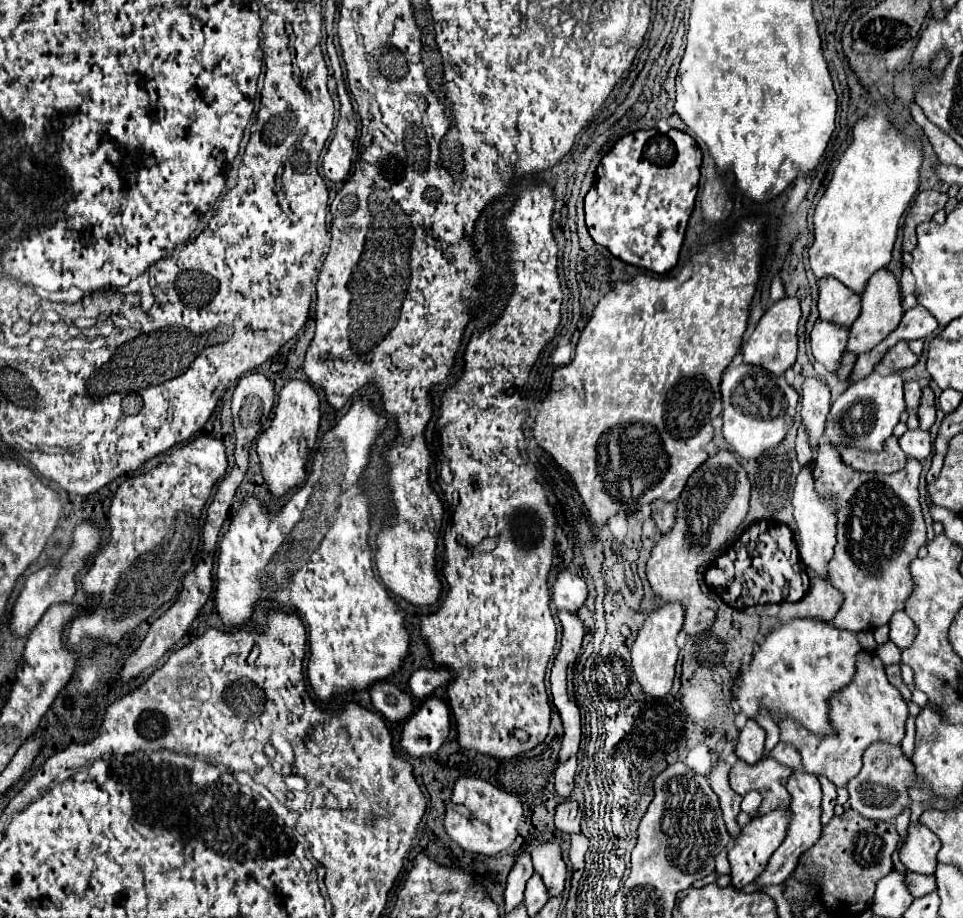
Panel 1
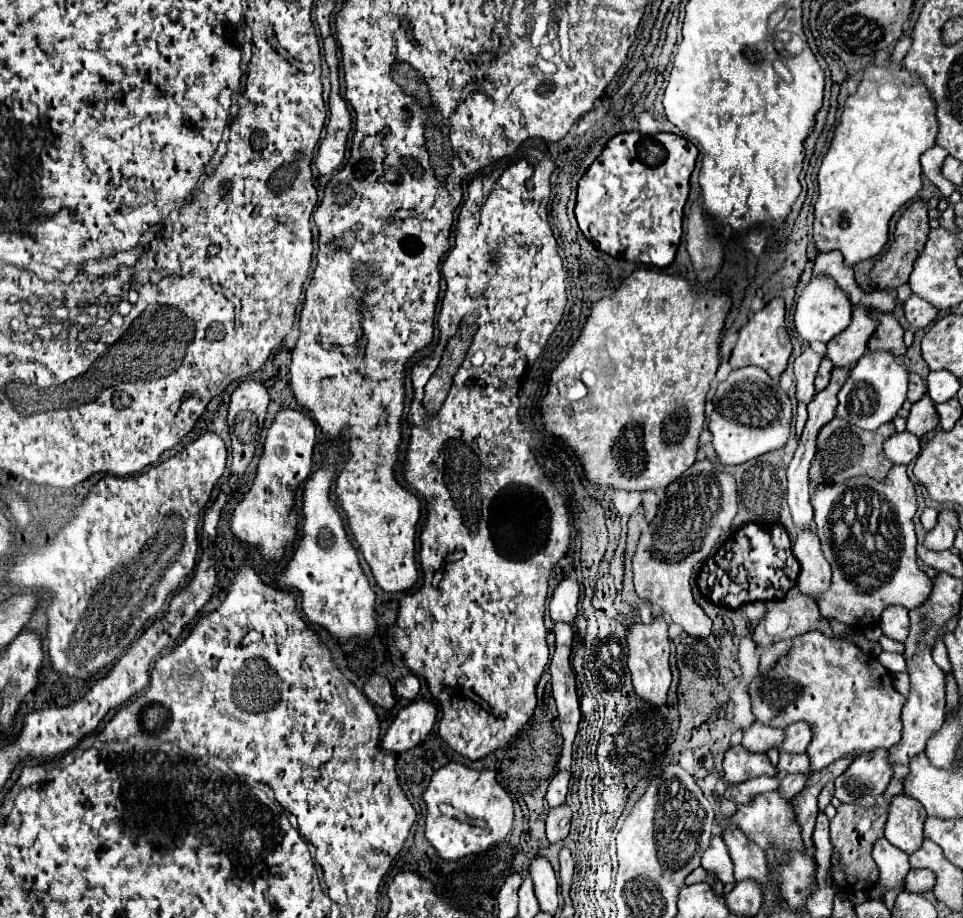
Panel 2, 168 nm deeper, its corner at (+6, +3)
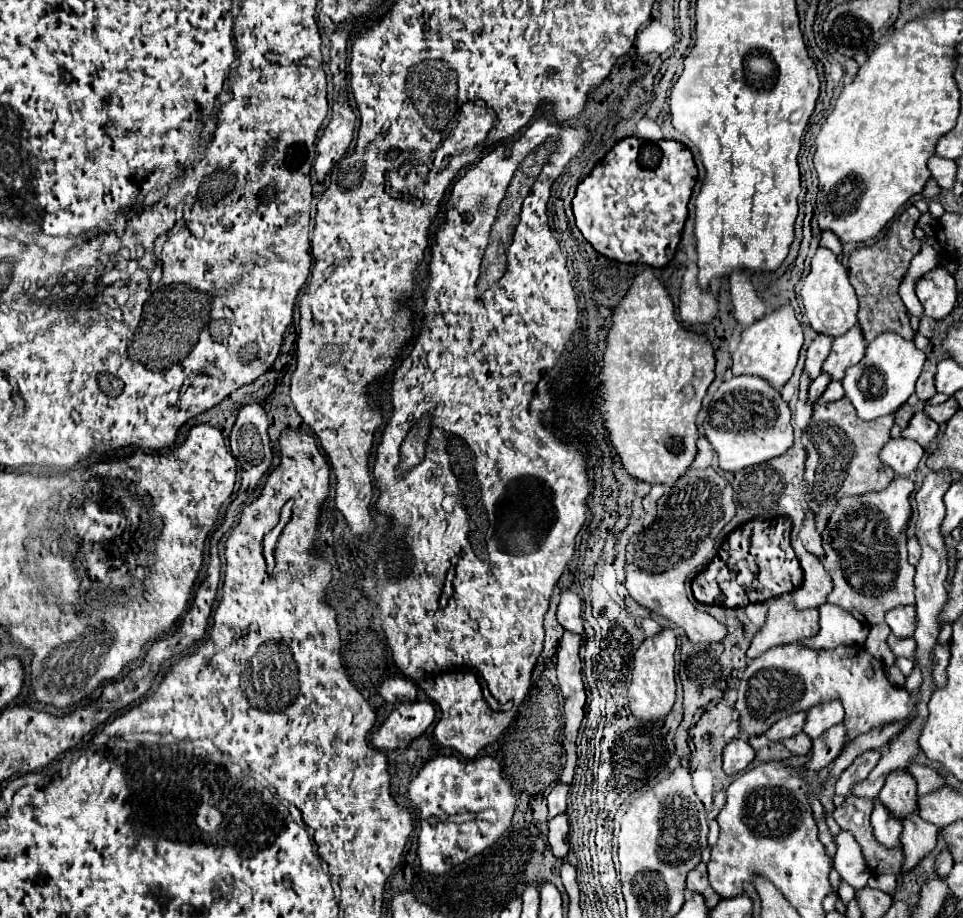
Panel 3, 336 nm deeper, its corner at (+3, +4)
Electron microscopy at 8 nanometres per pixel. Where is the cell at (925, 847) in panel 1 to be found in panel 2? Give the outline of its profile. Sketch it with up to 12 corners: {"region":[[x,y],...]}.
{"region":[[907,795],[893,797],[885,839],[903,853],[923,845],[927,813]]}

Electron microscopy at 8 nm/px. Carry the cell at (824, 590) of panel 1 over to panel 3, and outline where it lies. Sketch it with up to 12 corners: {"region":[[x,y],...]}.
{"region":[[770,600],[746,656],[818,634],[818,610]]}

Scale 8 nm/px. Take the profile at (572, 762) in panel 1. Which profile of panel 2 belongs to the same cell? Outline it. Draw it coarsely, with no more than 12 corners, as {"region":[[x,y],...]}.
{"region":[[559,771],[547,789],[549,807],[565,803],[569,771]]}

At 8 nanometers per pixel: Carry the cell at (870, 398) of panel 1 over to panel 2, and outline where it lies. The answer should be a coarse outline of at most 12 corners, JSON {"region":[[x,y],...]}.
{"region":[[865,353],[839,391],[835,417],[875,431],[907,395],[905,367]]}

